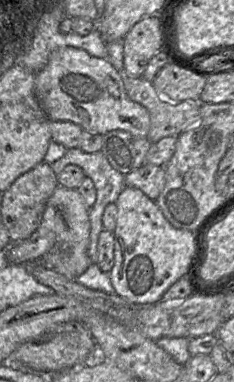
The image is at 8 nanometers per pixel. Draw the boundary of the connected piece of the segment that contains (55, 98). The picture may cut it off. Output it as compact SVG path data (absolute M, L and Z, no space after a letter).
M72 46L55 49L45 67L35 75L34 93L49 120L71 121L80 125L83 130L102 135L111 130L123 130L147 137L150 129L148 110L129 97L121 73L107 58L94 57L84 49Z

